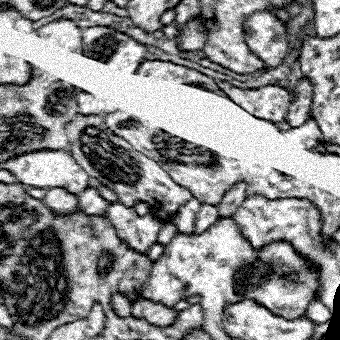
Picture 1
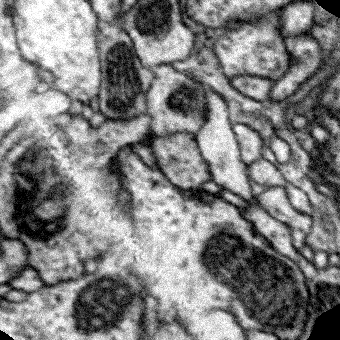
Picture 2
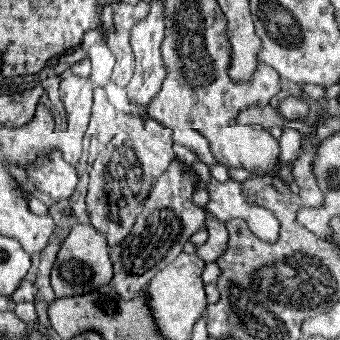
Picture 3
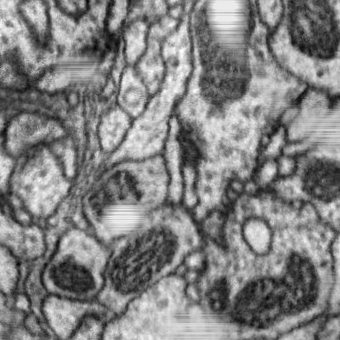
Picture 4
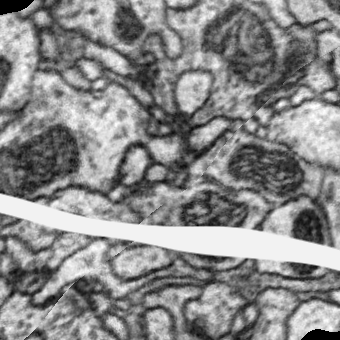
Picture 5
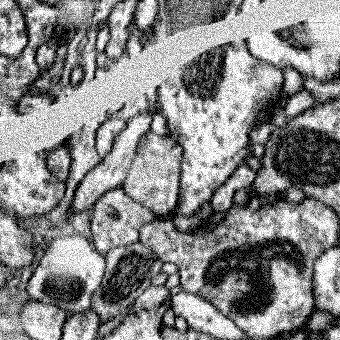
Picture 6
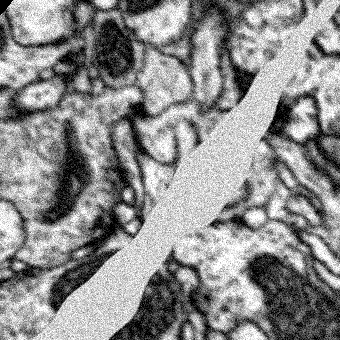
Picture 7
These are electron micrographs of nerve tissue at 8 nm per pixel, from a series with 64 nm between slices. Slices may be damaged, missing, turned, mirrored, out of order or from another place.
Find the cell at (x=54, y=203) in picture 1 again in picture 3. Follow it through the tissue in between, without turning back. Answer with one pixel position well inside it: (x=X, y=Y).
(x=211, y=275)

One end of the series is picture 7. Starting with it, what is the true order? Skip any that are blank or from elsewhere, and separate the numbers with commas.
7, 6, 2, 4, 5, 3, 1

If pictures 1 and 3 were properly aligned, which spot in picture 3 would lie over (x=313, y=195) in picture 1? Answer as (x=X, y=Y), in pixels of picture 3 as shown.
(x=128, y=34)

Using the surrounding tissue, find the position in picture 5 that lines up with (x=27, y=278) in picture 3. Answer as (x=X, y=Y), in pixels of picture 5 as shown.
(x=321, y=294)

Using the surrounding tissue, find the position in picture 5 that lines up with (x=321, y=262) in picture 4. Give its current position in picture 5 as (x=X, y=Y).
(x=199, y=17)

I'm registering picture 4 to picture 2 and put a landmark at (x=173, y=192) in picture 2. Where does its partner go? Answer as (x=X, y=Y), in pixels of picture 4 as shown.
(x=201, y=155)

